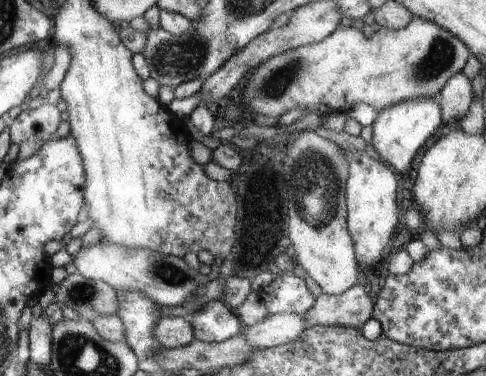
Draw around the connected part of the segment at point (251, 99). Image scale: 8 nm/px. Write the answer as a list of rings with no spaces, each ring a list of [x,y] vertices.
[[[420,17],[412,18],[412,22],[403,29],[392,30],[386,27],[381,27],[376,33],[370,36],[370,38],[364,35],[362,29],[360,30],[352,25],[348,27],[340,24],[330,36],[327,36],[320,42],[288,50],[288,52],[278,54],[278,56],[272,56],[272,58],[268,58],[266,62],[262,62],[256,70],[252,70],[252,72],[247,75],[247,81],[242,90],[242,97],[239,102],[242,102],[242,104],[246,106],[246,112],[254,113],[254,117],[259,114],[268,117],[280,117],[282,114],[286,114],[286,112],[296,108],[306,109],[309,112],[315,112],[322,115],[328,114],[331,111],[348,113],[354,104],[361,103],[367,104],[371,106],[370,108],[374,108],[374,110],[380,112],[380,110],[384,110],[384,108],[388,108],[388,106],[392,106],[392,104],[398,104],[398,102],[402,102],[402,100],[410,100],[410,98],[418,98],[418,96],[440,96],[440,90],[444,88],[446,82],[448,82],[454,74],[458,74],[458,72],[462,71],[468,56],[470,56],[470,50],[468,50],[468,46],[466,46],[460,38],[452,36],[448,30],[436,26],[434,22],[422,20]]]

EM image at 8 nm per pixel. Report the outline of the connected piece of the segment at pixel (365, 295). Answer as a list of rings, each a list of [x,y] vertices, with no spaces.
[[[365,279],[342,294],[322,293],[316,304],[303,313],[310,326],[358,328],[373,318],[375,299],[369,295]]]

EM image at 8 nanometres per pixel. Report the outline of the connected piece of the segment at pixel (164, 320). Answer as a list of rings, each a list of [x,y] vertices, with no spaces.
[[[162,317],[154,326],[154,336],[163,348],[180,348],[194,340],[194,331],[189,318]]]

